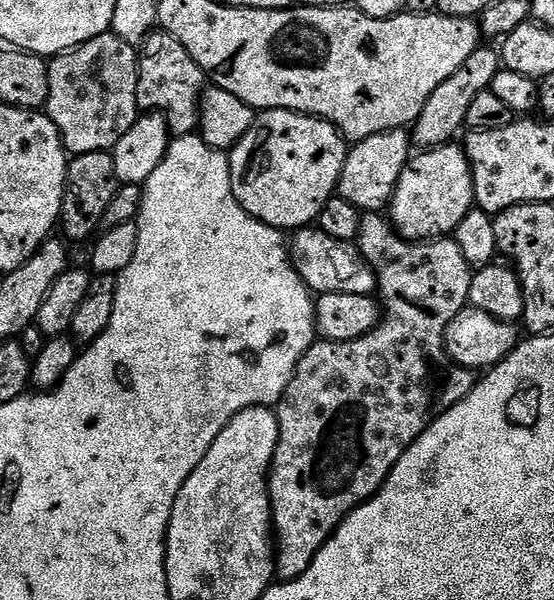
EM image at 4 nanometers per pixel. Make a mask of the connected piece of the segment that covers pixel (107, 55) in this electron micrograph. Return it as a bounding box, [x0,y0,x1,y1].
[45,31,139,156]

